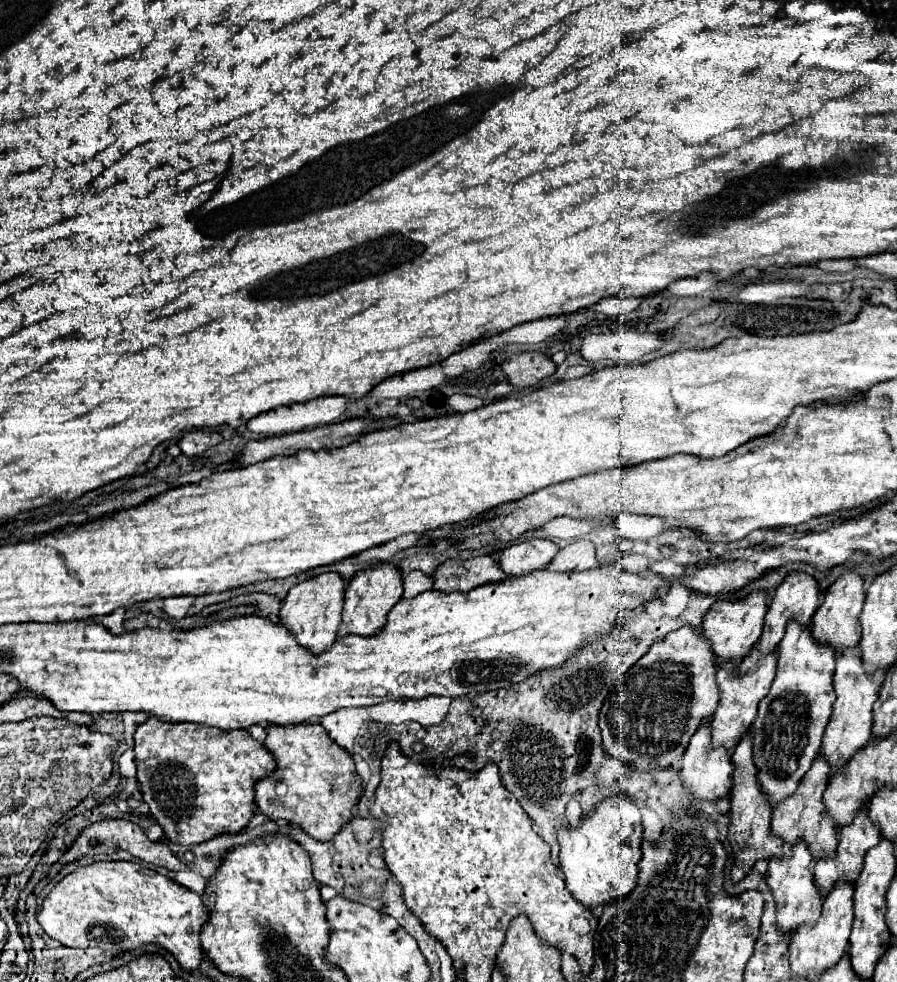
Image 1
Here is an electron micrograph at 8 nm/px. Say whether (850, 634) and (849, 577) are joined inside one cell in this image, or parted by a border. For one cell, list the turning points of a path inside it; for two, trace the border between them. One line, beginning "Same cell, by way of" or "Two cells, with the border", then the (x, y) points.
Same cell, by way of (842, 620), (848, 599)

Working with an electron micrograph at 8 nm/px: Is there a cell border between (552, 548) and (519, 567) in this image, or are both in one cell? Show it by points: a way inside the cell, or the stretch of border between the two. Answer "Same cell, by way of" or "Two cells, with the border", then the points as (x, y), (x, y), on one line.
Same cell, by way of (531, 560)

